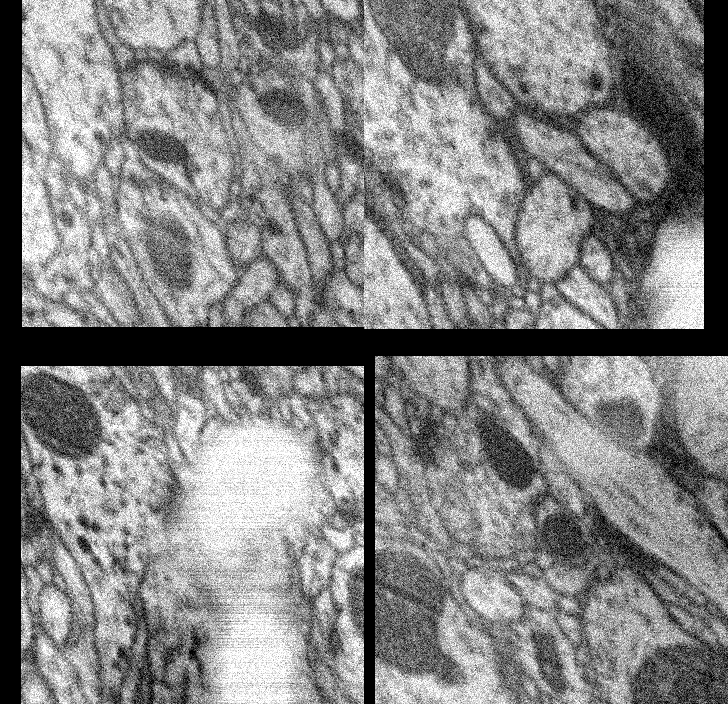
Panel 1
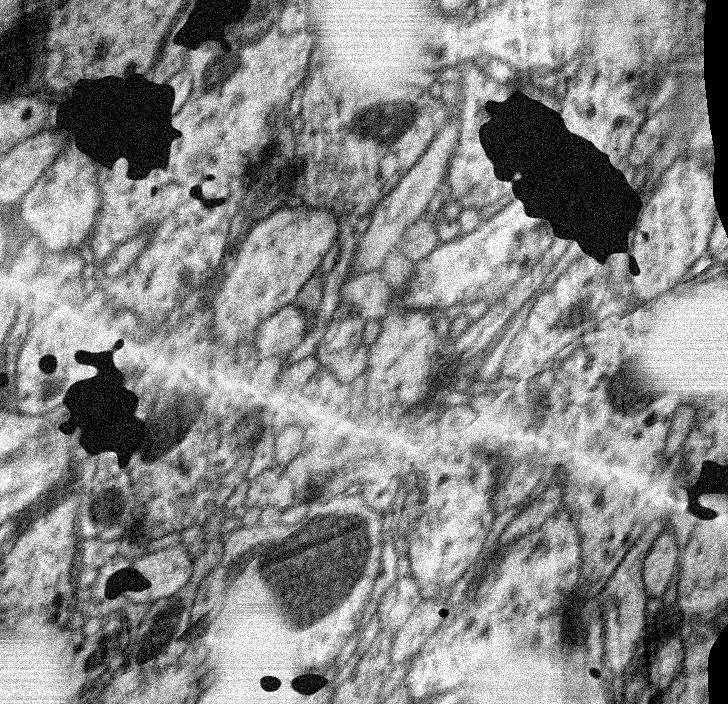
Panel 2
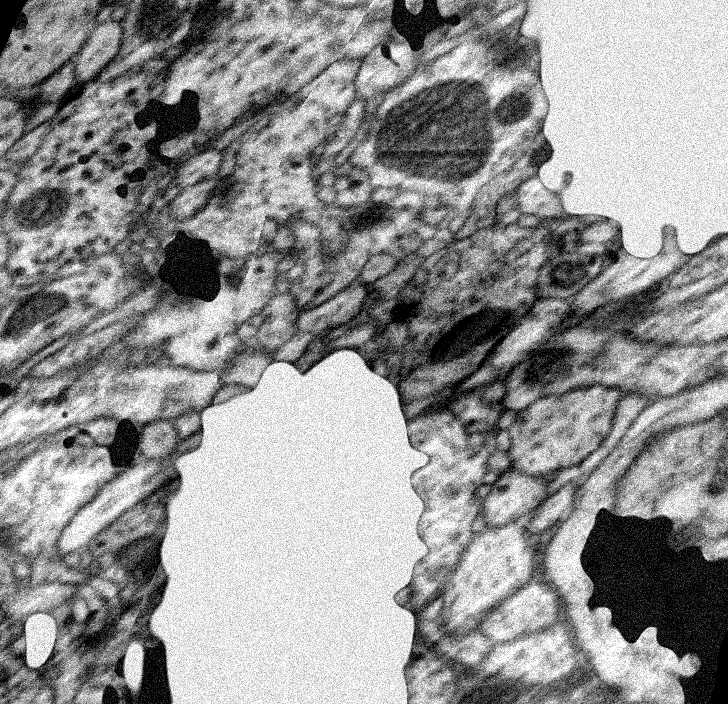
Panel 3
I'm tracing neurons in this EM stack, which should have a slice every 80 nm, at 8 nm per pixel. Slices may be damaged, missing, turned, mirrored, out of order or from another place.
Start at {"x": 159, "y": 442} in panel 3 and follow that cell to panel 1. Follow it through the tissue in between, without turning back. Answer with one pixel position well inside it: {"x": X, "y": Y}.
{"x": 243, "y": 241}

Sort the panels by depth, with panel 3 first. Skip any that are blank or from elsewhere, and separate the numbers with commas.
3, 2, 1

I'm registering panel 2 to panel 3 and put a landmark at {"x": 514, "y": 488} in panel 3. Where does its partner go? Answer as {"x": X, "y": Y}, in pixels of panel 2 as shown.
{"x": 61, "y": 283}

